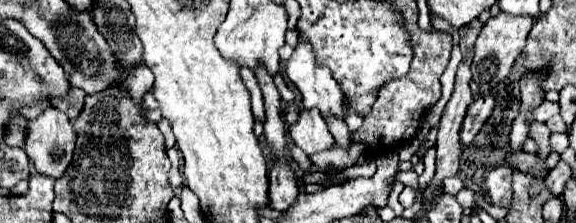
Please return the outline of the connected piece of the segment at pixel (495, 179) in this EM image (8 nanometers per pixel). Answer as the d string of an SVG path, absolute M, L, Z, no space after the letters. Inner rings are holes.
M506 167L490 169L486 173L484 187L486 187L486 193L488 193L492 205L510 207L510 199L512 199L512 169L506 169Z

